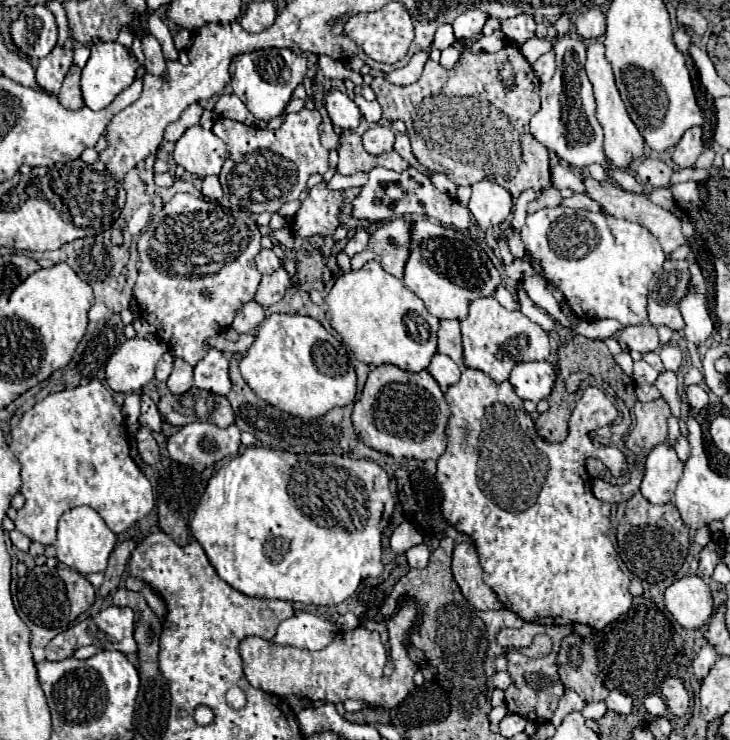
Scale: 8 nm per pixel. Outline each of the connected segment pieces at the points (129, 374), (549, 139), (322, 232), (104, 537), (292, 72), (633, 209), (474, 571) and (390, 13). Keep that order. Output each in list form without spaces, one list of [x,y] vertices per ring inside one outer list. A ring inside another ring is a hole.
[[[128,339],[110,357],[106,365],[106,381],[116,393],[138,393],[154,379],[158,359],[168,351],[158,339]]]
[[[564,35],[564,37],[556,39],[554,51],[556,51],[556,73],[550,79],[550,83],[544,83],[540,87],[542,107],[530,119],[530,133],[534,135],[534,139],[538,143],[542,143],[548,151],[552,151],[560,161],[566,161],[568,165],[572,165],[576,169],[586,169],[588,165],[598,163],[604,167],[604,171],[614,173],[604,157],[604,147],[602,147],[604,135],[602,135],[602,127],[596,119],[596,101],[594,101],[594,93],[592,93],[592,83],[588,81],[586,71],[584,71],[586,43],[580,41],[576,35]],[[572,103],[576,107],[582,107],[580,115],[586,119],[586,123],[578,123],[574,129],[568,121],[568,109],[564,111],[564,107],[568,107]]]
[[[322,181],[308,191],[306,199],[290,221],[290,231],[298,239],[310,239],[314,235],[330,237],[340,225],[340,209],[342,207],[338,207],[338,191],[328,189],[328,185]]]
[[[88,505],[74,507],[60,517],[58,541],[54,543],[54,547],[56,547],[58,561],[64,563],[66,567],[76,569],[80,573],[104,571],[114,545],[116,545],[116,535],[108,529],[104,519],[92,507],[88,507]]]
[[[260,49],[234,57],[230,63],[230,77],[234,93],[248,107],[248,111],[262,121],[270,121],[284,111],[296,85],[304,81],[306,59],[290,49]]]
[[[590,175],[584,177],[584,185],[588,189],[588,197],[592,197],[594,201],[598,201],[602,205],[602,209],[614,217],[622,217],[626,221],[632,221],[632,223],[638,223],[642,227],[646,227],[662,245],[662,251],[666,253],[666,257],[670,257],[680,245],[686,243],[682,231],[680,231],[680,221],[676,215],[672,215],[670,211],[664,211],[662,207],[654,205],[650,199],[646,199],[644,195],[632,195],[632,193],[624,193],[620,189],[614,189],[610,187],[608,183],[598,183],[594,181]]]
[[[460,543],[454,547],[454,557],[452,557],[452,573],[462,589],[464,597],[468,603],[476,609],[488,611],[488,609],[502,609],[500,599],[496,593],[482,581],[482,567],[478,563],[478,553],[474,545],[470,543]]]
[[[398,1],[386,3],[382,9],[372,11],[372,13],[358,13],[352,15],[346,23],[344,23],[344,33],[374,61],[380,63],[396,63],[400,61],[406,53],[408,47],[414,39],[414,25],[410,19],[410,13],[406,11],[406,7]]]

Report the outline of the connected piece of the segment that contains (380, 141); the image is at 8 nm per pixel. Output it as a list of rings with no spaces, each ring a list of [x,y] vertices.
[[[384,123],[374,125],[362,135],[362,141],[364,141],[364,149],[368,153],[374,153],[374,155],[388,153],[394,149],[394,131],[392,131],[392,127],[388,127]]]

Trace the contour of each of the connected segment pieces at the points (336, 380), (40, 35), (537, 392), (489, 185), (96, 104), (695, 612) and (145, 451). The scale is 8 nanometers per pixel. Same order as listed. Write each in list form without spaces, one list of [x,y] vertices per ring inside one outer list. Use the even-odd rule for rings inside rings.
[[[274,313],[262,321],[258,327],[256,339],[248,353],[240,361],[240,371],[244,381],[250,385],[250,389],[270,405],[276,405],[278,409],[292,413],[300,419],[318,419],[324,417],[330,409],[336,405],[344,407],[354,403],[356,397],[356,373],[354,367],[348,361],[348,351],[344,345],[330,335],[316,319],[302,317],[302,315],[284,315]]]
[[[26,5],[22,7],[18,19],[12,21],[10,35],[24,57],[42,59],[56,47],[56,19],[46,5]]]
[[[534,361],[520,363],[512,369],[510,383],[522,399],[530,399],[534,403],[546,399],[552,393],[556,381],[556,365],[550,361]]]
[[[480,181],[472,185],[472,199],[468,207],[480,229],[492,229],[510,217],[512,195],[494,181]]]
[[[98,43],[92,47],[90,59],[86,63],[86,67],[82,69],[82,97],[84,103],[92,109],[92,111],[100,111],[104,107],[108,107],[112,103],[112,99],[122,93],[124,89],[128,89],[134,81],[138,69],[138,61],[128,53],[126,47],[122,47],[120,43]]]
[[[698,575],[676,579],[664,591],[664,601],[666,609],[686,629],[700,629],[706,625],[714,609],[710,587]]]
[[[140,425],[140,427],[136,429],[136,435],[134,435],[134,437],[136,437],[138,451],[140,451],[144,463],[146,463],[146,465],[156,463],[156,461],[160,459],[160,451],[158,451],[156,439],[152,437],[152,431],[150,431],[146,425]]]

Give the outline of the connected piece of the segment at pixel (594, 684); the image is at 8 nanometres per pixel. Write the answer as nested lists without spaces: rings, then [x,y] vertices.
[[[576,635],[566,637],[560,645],[558,673],[564,687],[574,689],[586,703],[604,701],[608,697],[608,689],[598,677],[594,647]]]

